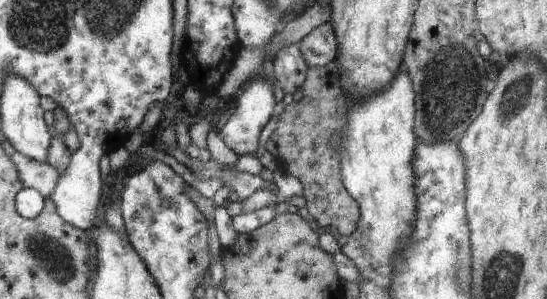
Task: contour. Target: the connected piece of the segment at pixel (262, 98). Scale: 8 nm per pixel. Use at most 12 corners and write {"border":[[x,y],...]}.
{"border":[[255,76],[219,131],[239,157],[254,154],[275,106],[273,82]]}

